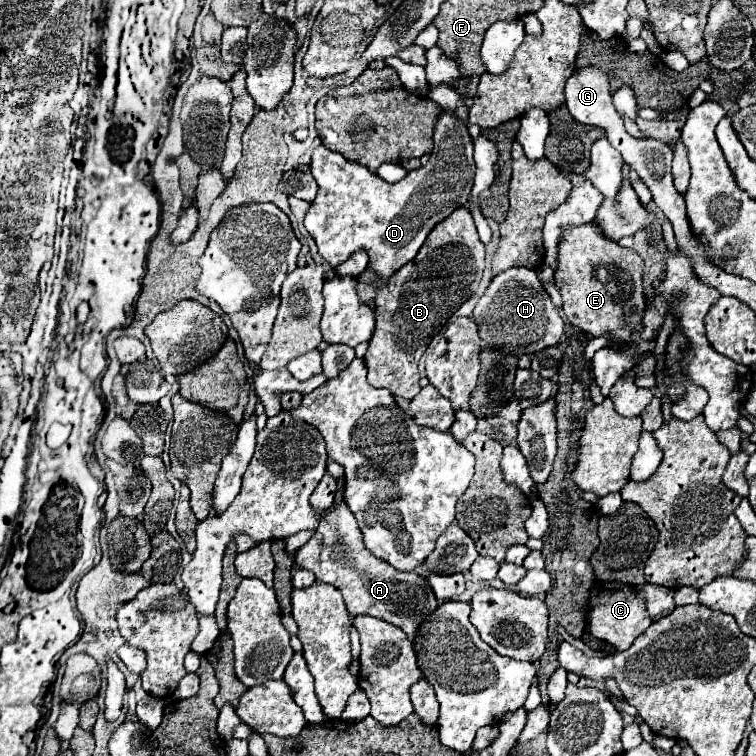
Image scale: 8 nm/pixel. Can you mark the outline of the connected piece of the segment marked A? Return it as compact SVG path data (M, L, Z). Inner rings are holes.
M337 492L335 506L319 518L315 536L297 552L295 564L311 570L317 582L333 584L341 590L343 600L351 616L367 614L389 624L399 626L409 638L415 636L421 620L437 608L437 598L427 580L417 572L401 572L389 566L385 560L375 558L365 546L355 516L343 500L343 492Z

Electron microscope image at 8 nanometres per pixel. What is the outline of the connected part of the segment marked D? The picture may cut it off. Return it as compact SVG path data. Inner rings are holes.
M441 110L433 132L433 144L427 164L407 172L397 184L381 180L377 174L369 172L367 166L351 162L339 152L327 150L323 144L313 150L311 174L319 184L319 194L305 214L305 228L313 236L319 254L333 270L355 250L365 248L369 266L385 280L415 258L437 222L445 220L459 206L465 206L475 176L473 142L467 124L451 110Z

